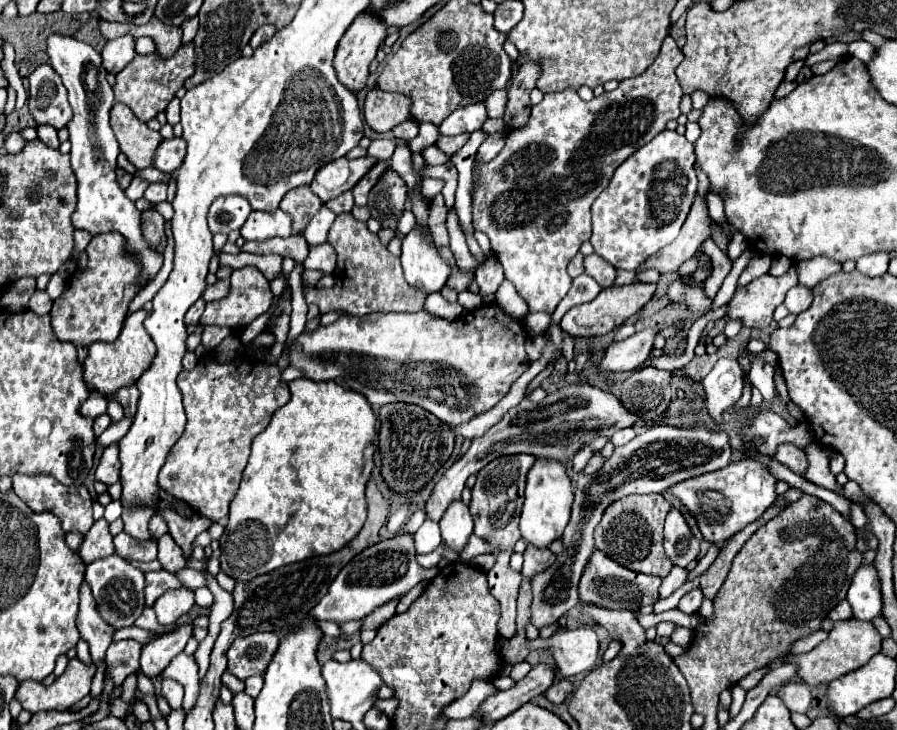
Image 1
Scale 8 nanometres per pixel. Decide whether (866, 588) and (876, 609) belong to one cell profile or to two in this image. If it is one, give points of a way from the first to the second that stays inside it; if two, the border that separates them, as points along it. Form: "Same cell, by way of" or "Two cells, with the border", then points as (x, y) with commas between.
Same cell, by way of (874, 604)

